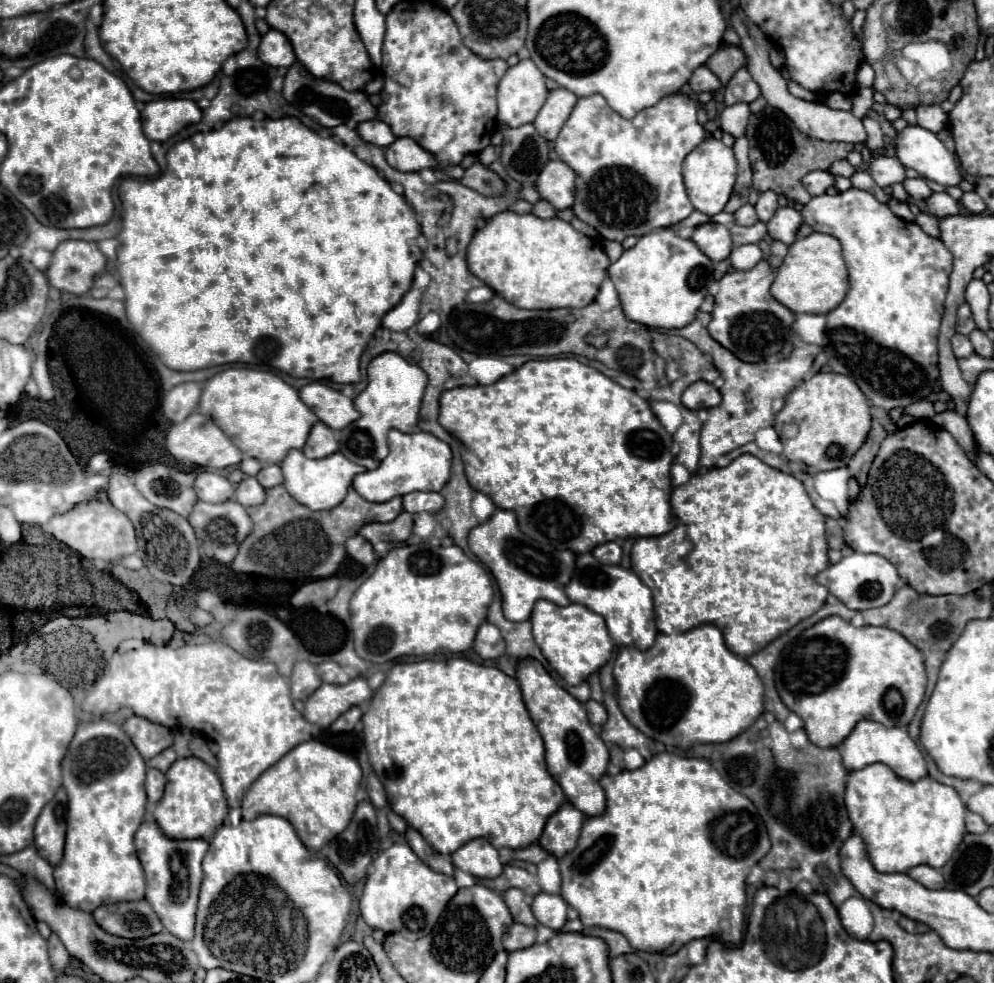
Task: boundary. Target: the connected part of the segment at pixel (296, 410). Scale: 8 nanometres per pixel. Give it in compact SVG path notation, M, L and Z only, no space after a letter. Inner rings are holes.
M228 364L224 367L226 371L200 383L202 393L194 413L210 415L210 419L214 419L214 423L218 423L218 427L222 427L222 431L226 431L226 435L242 447L246 457L254 457L262 463L278 465L290 449L302 449L318 417L302 403L298 391L270 369L246 364Z

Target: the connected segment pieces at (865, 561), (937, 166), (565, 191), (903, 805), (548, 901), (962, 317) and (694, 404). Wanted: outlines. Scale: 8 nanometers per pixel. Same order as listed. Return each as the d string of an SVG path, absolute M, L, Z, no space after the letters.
M848 551L840 563L830 565L822 573L818 573L816 581L828 587L830 593L838 597L846 607L860 611L860 609L872 609L872 607L886 605L896 591L898 573L896 573L896 567L882 555L874 555L874 553L864 555L864 553Z
M906 127L898 133L896 157L908 169L918 171L920 177L946 187L954 187L964 179L954 153L934 133L922 127Z
M550 161L542 175L538 177L538 191L542 199L550 201L556 209L570 209L574 203L574 179L576 173L572 167L568 167L564 161Z
M884 763L850 771L844 803L854 833L864 839L870 861L882 873L906 873L922 863L938 869L954 855L966 835L966 807L952 787L930 777L916 783L898 779Z
M538 893L534 897L534 903L532 903L534 917L542 925L546 925L546 927L550 927L554 931L564 927L564 923L566 923L566 909L568 909L566 901L560 895L550 895L550 893Z
M964 303L960 309L958 309L958 323L956 323L956 331L962 333L962 335L968 335L972 333L976 327L974 327L974 319L972 319L972 311L968 307L968 303Z
M706 381L692 383L684 391L684 395L682 395L682 405L688 407L688 409L692 409L692 411L716 407L720 401L722 401L720 391L712 383L706 383Z

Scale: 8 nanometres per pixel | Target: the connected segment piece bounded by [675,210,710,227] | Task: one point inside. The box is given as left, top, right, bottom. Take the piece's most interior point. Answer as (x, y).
(696, 218)

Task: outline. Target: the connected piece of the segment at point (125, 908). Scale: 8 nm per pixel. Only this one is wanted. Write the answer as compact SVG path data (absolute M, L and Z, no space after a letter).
M146 899L100 905L92 915L104 931L126 939L142 939L162 931L162 923Z

